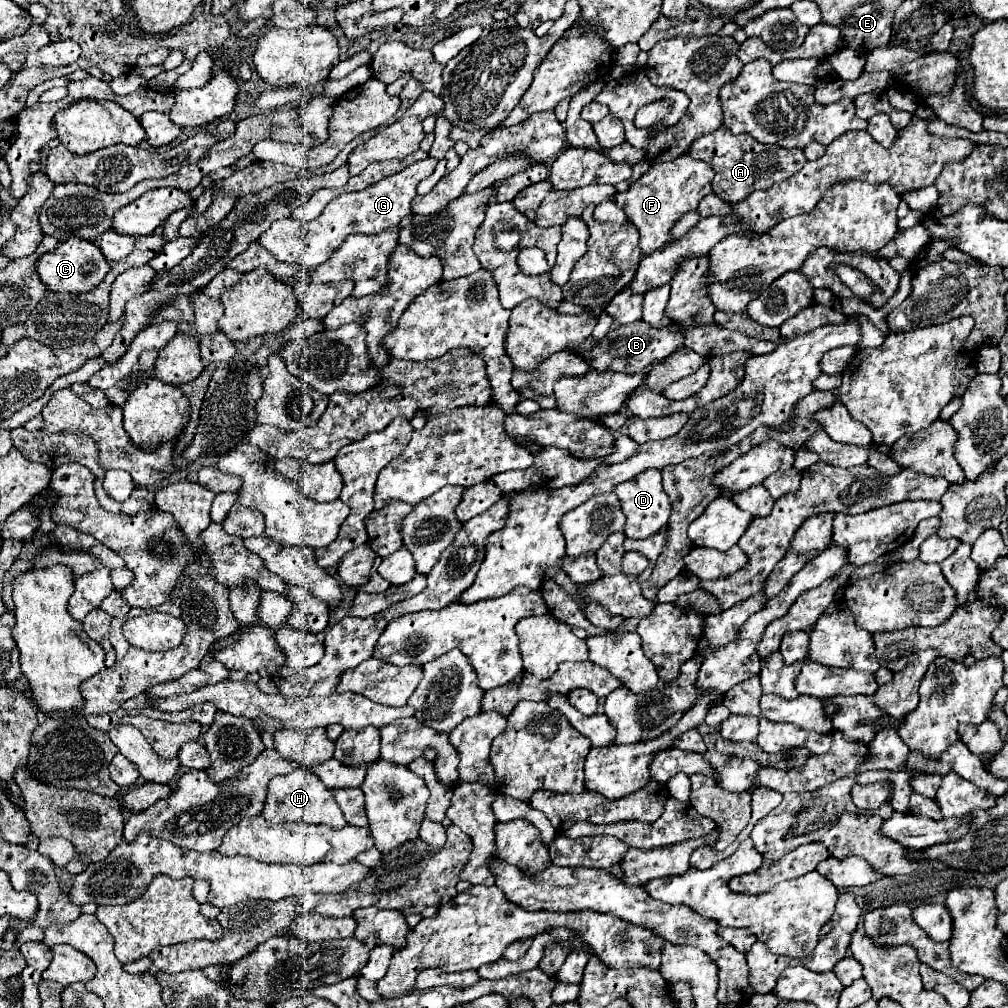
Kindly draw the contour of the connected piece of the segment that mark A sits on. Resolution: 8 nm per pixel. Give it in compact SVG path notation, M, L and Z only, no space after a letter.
M719 126L715 132L697 138L693 142L693 148L689 148L689 154L695 160L707 162L715 170L713 192L731 204L745 200L755 190L767 190L769 186L783 182L785 178L793 176L793 172L799 172L807 162L803 150L785 150L781 146L765 146L753 140L751 136L745 136L745 134L735 136L725 126Z

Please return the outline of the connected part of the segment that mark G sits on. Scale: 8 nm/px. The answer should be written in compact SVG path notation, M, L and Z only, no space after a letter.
M425 158L421 162L415 162L401 170L399 174L393 174L379 184L373 184L361 192L351 192L351 194L341 194L339 198L331 200L323 214L311 222L301 222L295 218L285 218L277 220L271 224L267 232L261 234L259 242L265 246L277 260L289 262L289 264L299 264L305 268L315 268L323 264L343 242L351 232L365 232L365 234L379 234L385 228L401 224L409 214L411 214L411 200L417 196L415 188L417 184L431 176L437 166L435 158Z

